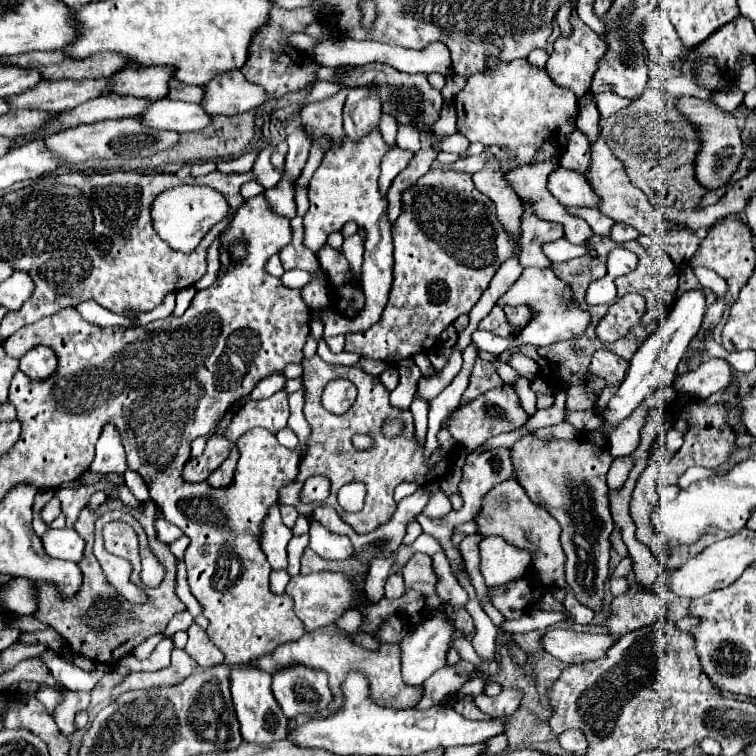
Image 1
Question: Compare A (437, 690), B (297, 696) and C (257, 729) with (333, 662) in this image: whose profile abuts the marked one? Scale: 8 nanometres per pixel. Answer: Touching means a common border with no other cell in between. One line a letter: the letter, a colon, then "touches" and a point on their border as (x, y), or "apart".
A: touches (420, 697)
B: touches (316, 669)
C: touches (259, 669)

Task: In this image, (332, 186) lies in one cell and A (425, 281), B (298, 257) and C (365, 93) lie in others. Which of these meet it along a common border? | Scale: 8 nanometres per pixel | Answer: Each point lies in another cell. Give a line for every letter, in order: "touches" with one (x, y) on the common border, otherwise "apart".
A: touches (393, 261)
B: touches (302, 238)
C: touches (361, 135)

